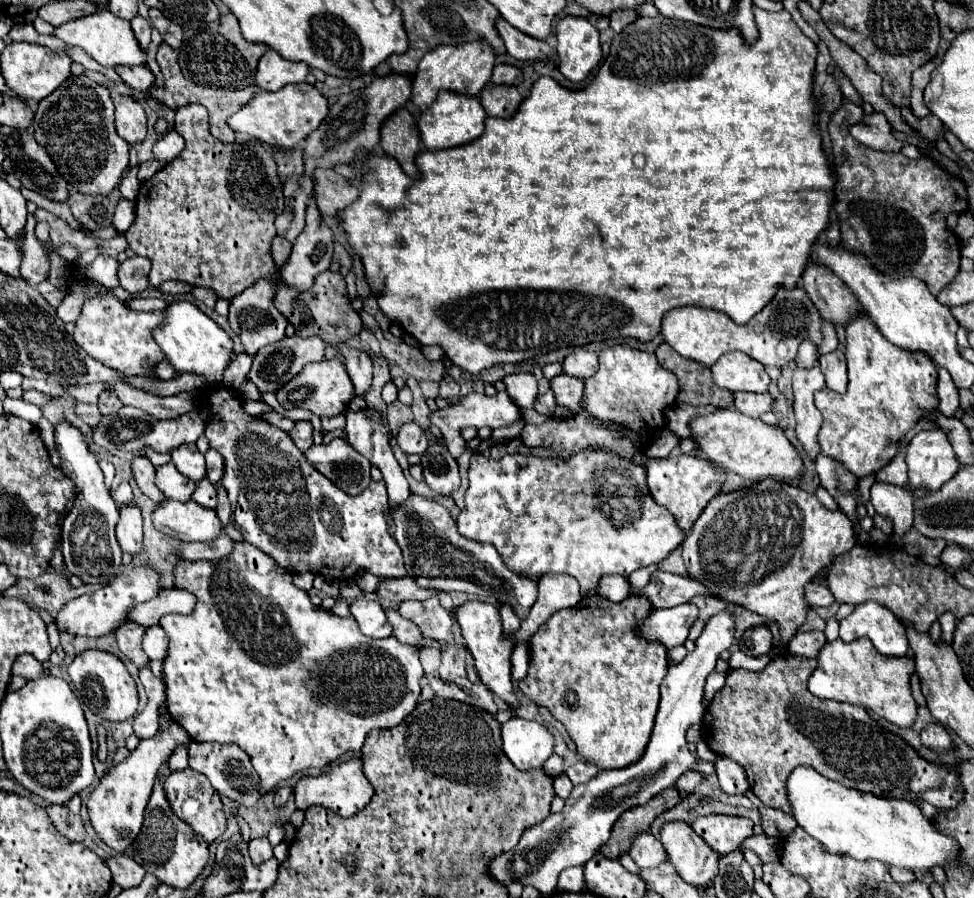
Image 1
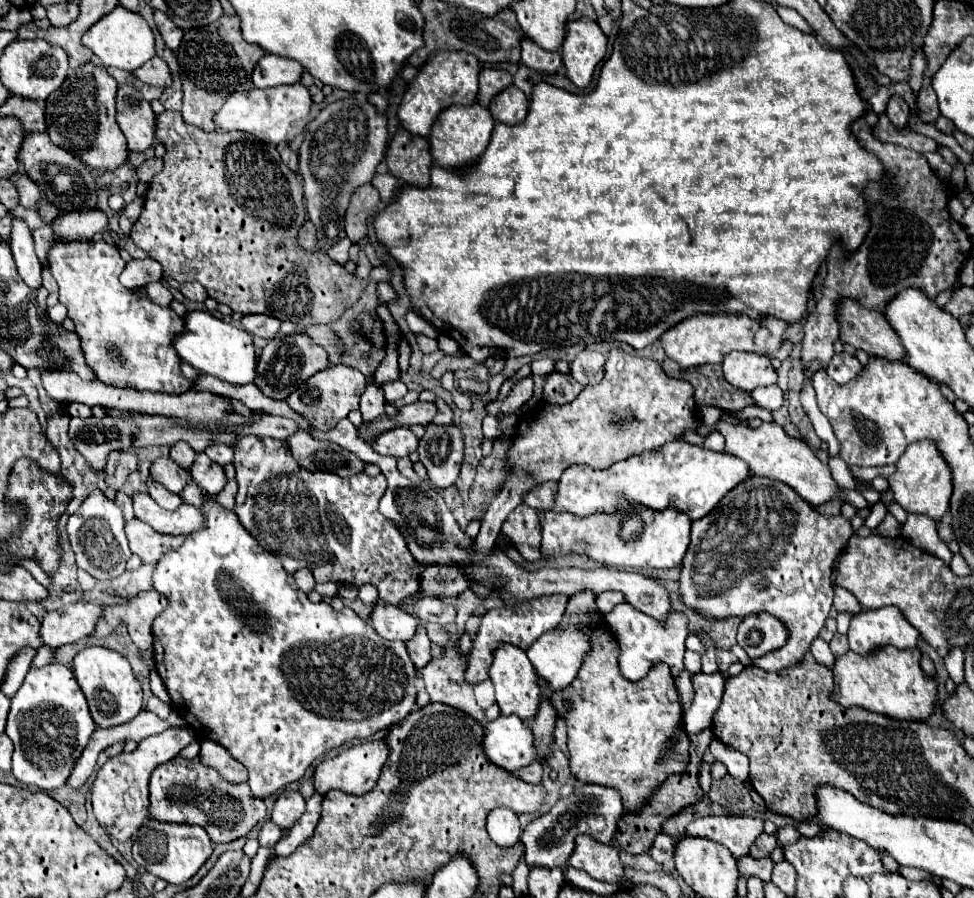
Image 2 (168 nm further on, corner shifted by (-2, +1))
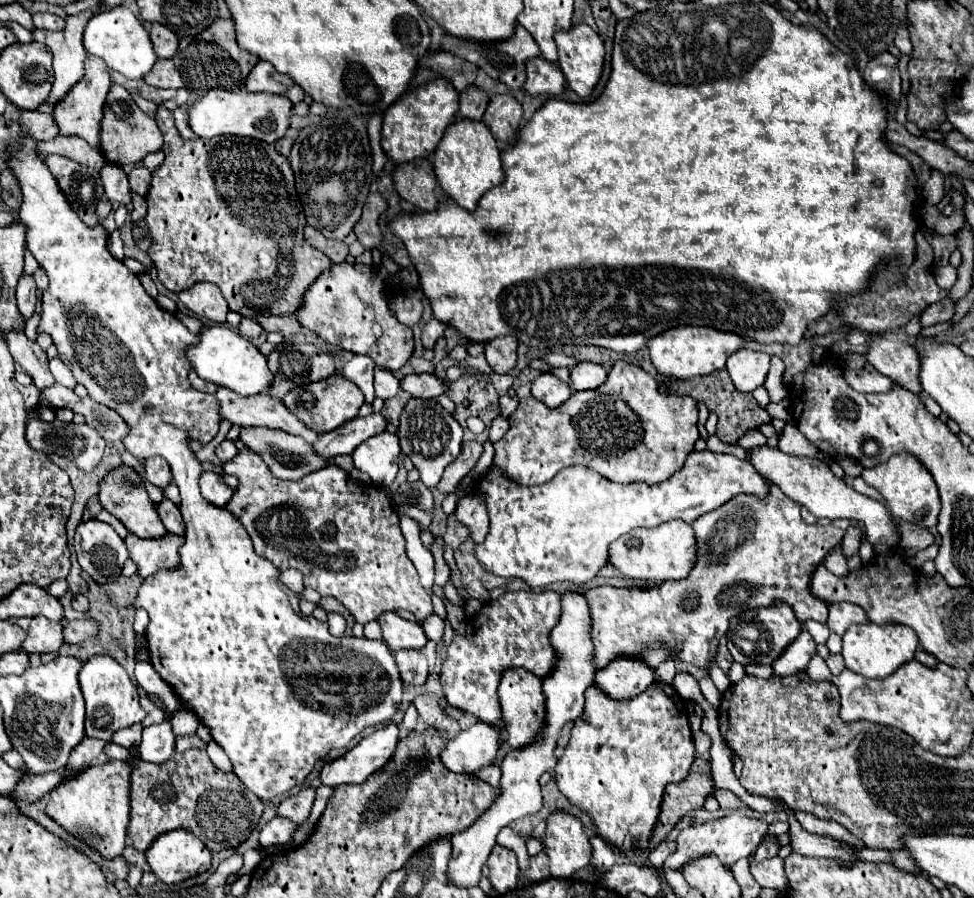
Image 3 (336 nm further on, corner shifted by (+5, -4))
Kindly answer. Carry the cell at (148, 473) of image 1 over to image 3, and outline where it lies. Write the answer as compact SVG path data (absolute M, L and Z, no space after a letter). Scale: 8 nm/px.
M163 495L163 501L157 503L157 513L159 513L159 517L161 517L161 521L163 521L163 525L167 527L169 533L183 535L183 517L181 517L181 511L165 495Z

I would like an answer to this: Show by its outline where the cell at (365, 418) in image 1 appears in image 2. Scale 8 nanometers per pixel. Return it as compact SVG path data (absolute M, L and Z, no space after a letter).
M368 378L368 386L360 398L360 412L364 416L364 422L376 420L384 414L384 392L374 382L374 378Z

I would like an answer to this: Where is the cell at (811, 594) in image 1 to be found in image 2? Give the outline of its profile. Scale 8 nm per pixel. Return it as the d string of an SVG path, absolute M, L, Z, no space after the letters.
M834 586L834 608L836 608L836 612L852 612L852 614L862 612L862 606L854 598L854 594L850 594L848 590L844 590L840 586Z

